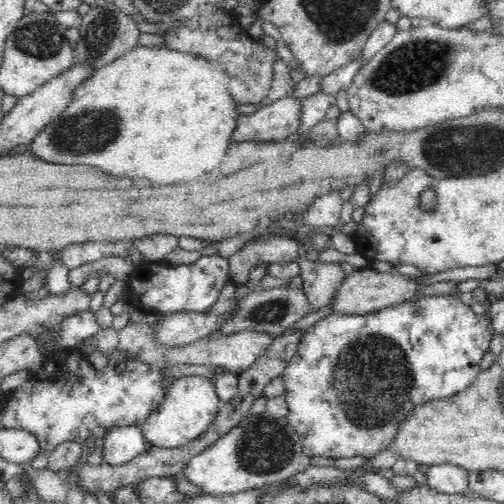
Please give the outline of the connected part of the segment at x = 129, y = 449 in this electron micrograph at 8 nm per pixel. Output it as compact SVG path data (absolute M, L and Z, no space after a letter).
M137 425L110 428L104 435L101 448L103 462L121 465L146 452L146 439Z

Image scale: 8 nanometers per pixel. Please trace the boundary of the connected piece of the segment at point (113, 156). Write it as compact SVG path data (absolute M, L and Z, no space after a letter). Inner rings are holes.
M136 46L129 51L123 52L114 62L97 70L95 76L81 87L81 90L75 95L74 103L49 126L46 126L36 138L30 143L30 152L36 158L44 162L54 164L88 164L88 166L96 166L102 168L108 174L114 176L146 176L146 178L170 178L172 182L178 178L198 178L200 174L218 168L230 146L234 144L234 134L238 131L238 119L243 114L240 112L240 105L233 96L231 90L231 77L226 69L217 69L213 66L213 62L208 57L194 55L194 53L180 52L178 49L169 49L168 47L145 47ZM122 132L122 138L114 138L114 134Z

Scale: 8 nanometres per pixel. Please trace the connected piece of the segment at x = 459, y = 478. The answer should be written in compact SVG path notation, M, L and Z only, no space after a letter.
M454 464L430 465L427 484L444 494L466 494L470 490L469 470Z

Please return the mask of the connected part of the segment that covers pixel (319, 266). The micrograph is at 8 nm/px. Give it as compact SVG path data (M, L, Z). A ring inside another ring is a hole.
M302 258L300 276L303 280L302 289L306 291L314 312L334 304L336 294L348 274L344 272L344 266L339 262L309 261Z

